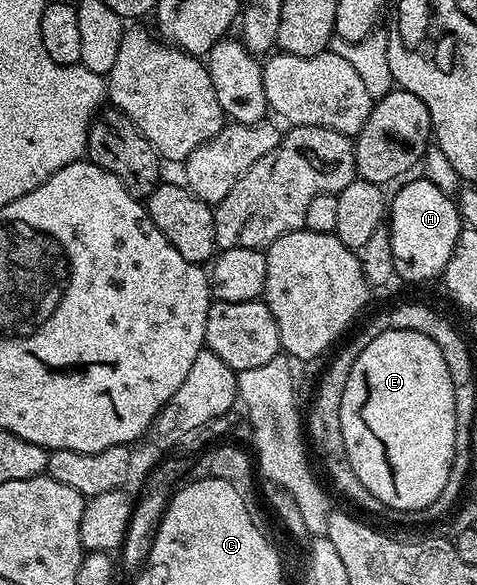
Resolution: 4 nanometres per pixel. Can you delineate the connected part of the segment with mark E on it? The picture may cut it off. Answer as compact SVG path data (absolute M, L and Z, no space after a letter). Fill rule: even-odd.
M386 328L384 334L376 334L376 338L360 350L360 358L352 362L344 399L340 401L340 430L344 430L344 446L348 450L348 462L352 462L352 470L356 470L356 478L364 482L368 494L377 498L383 509L391 508L399 514L419 512L440 498L456 450L454 386L440 346L419 330Z

